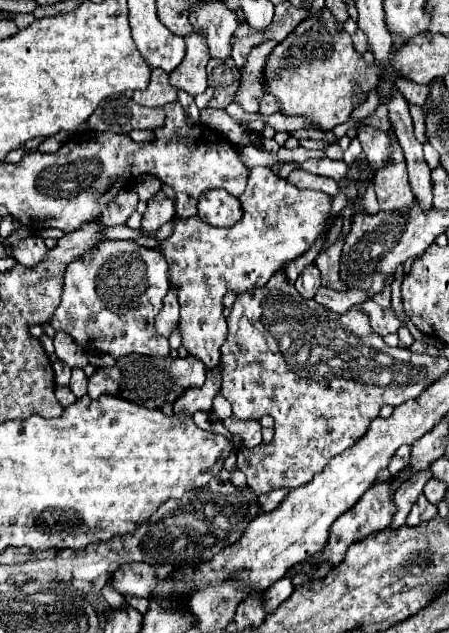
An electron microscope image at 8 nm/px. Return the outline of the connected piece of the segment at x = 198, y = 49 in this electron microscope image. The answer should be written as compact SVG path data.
M190 33L186 37L186 57L184 61L170 73L170 85L178 91L186 91L192 97L206 91L206 65L208 65L208 49L204 49L204 37L196 37Z

